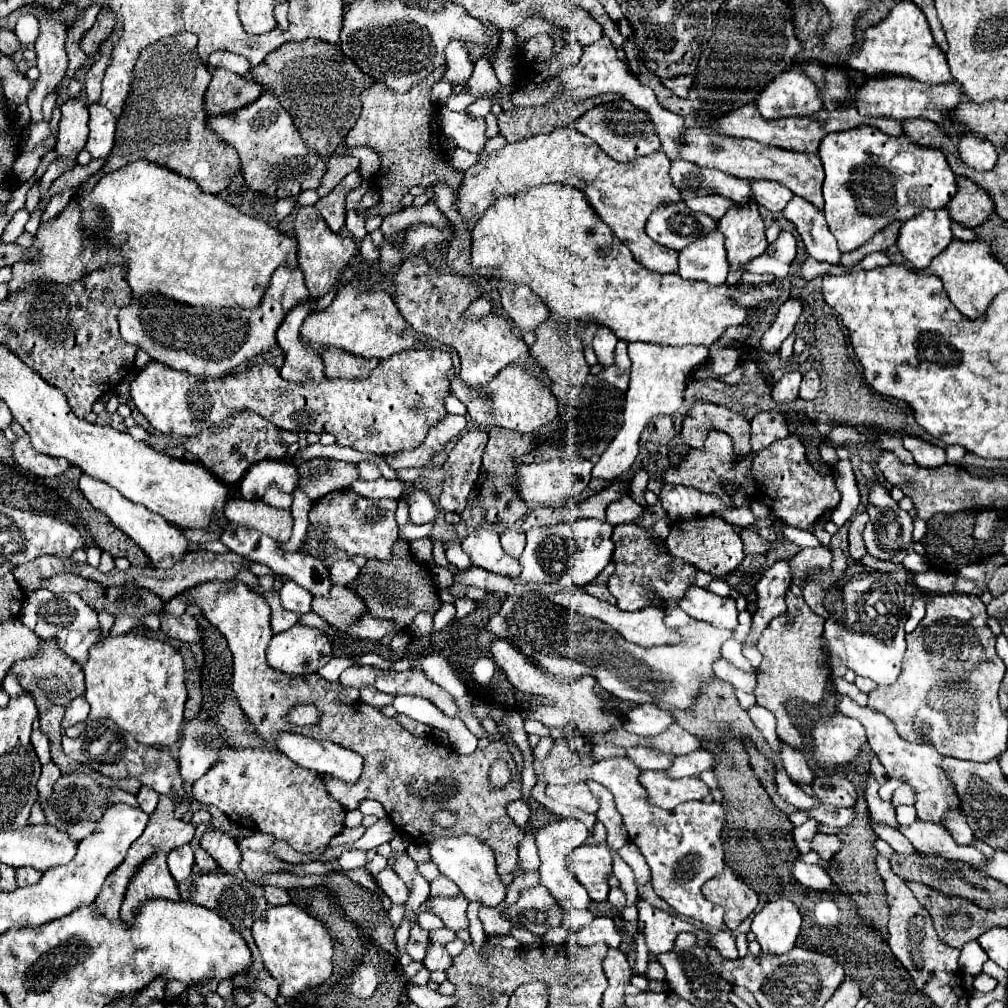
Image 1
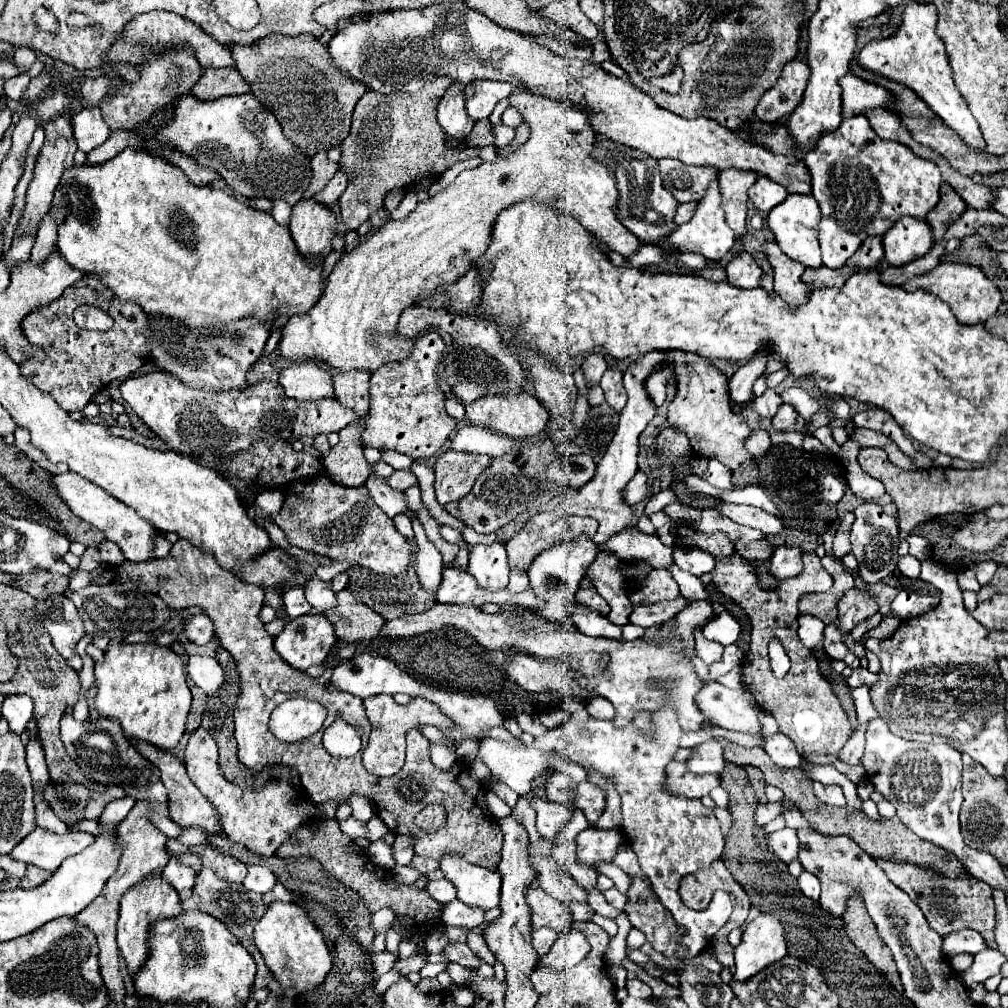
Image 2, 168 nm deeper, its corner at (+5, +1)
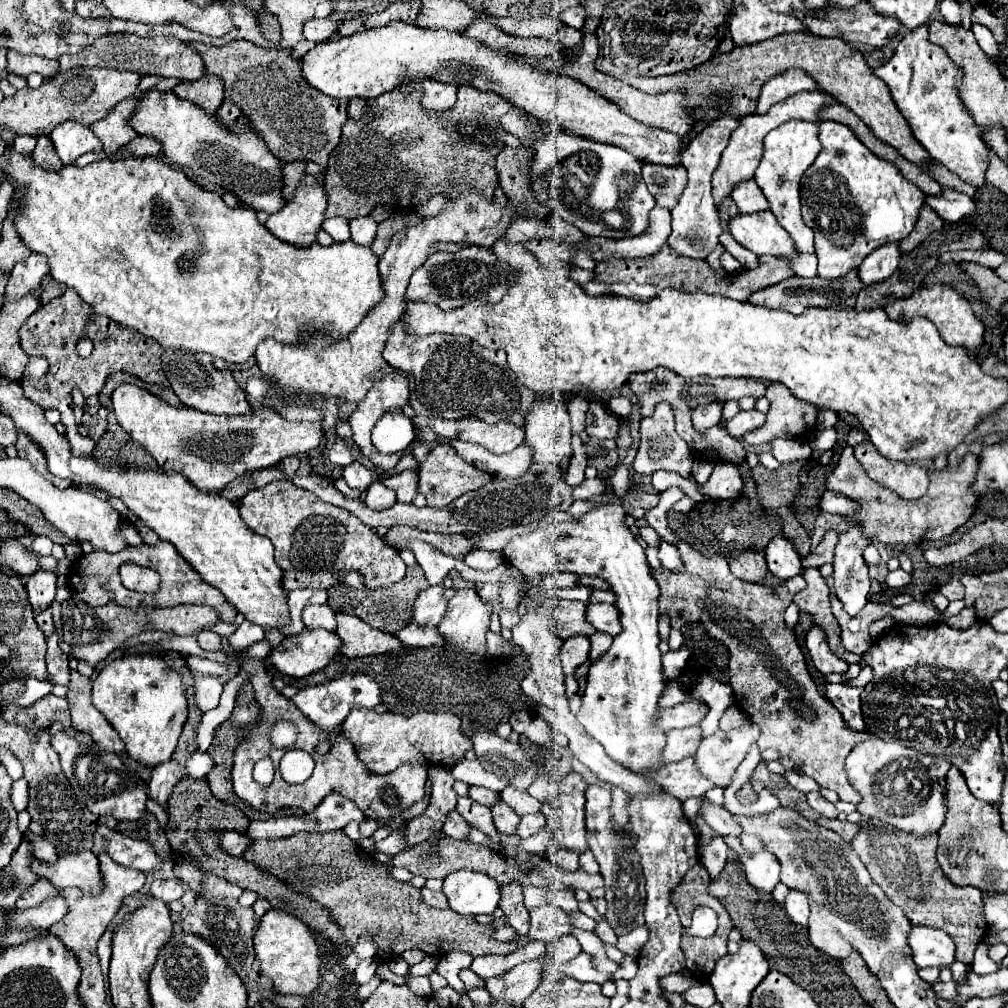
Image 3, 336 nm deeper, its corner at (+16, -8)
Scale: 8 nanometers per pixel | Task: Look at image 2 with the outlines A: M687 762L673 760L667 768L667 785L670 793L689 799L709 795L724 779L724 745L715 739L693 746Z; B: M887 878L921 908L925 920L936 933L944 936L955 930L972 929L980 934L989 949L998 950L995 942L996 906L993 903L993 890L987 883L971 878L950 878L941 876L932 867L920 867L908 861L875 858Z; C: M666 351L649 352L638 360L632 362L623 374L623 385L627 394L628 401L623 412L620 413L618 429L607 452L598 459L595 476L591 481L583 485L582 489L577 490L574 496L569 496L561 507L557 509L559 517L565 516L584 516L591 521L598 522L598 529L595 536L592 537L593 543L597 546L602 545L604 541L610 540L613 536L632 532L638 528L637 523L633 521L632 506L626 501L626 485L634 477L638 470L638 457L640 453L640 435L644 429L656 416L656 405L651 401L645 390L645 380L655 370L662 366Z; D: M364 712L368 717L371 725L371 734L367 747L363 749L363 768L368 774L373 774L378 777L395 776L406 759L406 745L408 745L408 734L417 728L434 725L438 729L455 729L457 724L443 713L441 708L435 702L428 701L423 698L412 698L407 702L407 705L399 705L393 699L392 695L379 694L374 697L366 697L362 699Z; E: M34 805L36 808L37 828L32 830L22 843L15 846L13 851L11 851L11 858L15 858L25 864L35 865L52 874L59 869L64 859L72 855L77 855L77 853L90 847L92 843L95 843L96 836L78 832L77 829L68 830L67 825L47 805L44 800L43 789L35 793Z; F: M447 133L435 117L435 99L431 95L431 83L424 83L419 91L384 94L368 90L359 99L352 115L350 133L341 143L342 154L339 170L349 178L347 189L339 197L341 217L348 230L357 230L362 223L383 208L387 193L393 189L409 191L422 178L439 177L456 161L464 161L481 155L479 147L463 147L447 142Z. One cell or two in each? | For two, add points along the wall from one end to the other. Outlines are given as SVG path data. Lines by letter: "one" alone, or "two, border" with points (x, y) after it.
A: two, border (686, 762), (685, 764), (694, 772), (722, 774)
B: one
C: one
D: one
E: two, border (37, 827), (40, 826), (59, 834), (62, 834), (67, 829)
F: one

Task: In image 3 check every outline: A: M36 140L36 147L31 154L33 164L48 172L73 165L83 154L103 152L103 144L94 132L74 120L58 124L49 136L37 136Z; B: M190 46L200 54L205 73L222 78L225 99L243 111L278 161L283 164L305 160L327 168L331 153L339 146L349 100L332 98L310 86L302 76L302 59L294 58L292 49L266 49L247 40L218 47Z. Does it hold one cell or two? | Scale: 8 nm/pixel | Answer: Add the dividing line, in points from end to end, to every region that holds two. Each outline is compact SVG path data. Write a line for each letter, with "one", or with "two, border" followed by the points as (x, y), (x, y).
A: two, border (49, 136), (59, 160), (64, 165)
B: one

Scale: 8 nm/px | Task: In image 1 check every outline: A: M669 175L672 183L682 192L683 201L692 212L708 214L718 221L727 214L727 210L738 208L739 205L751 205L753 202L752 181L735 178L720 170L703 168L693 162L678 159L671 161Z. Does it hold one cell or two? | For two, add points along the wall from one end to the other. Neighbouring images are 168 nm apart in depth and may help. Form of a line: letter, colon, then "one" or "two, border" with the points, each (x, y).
A: two, border (685, 201), (689, 197), (719, 193), (733, 198), (739, 204)

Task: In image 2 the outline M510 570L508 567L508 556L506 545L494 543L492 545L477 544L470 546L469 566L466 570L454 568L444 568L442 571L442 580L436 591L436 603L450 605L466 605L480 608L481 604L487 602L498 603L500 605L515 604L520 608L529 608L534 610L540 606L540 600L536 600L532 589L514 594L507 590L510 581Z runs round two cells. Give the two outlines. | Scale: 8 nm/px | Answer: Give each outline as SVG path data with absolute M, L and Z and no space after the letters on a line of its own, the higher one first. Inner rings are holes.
M477 544L470 546L469 566L466 569L475 579L480 590L499 592L507 588L510 581L506 545Z
M443 569L442 580L436 591L436 603L480 608L481 604L487 602L500 605L510 603L518 605L520 608L532 609L532 611L541 604L540 600L536 600L536 596L530 588L518 594L511 593L507 589L499 592L480 590L471 573L466 570Z

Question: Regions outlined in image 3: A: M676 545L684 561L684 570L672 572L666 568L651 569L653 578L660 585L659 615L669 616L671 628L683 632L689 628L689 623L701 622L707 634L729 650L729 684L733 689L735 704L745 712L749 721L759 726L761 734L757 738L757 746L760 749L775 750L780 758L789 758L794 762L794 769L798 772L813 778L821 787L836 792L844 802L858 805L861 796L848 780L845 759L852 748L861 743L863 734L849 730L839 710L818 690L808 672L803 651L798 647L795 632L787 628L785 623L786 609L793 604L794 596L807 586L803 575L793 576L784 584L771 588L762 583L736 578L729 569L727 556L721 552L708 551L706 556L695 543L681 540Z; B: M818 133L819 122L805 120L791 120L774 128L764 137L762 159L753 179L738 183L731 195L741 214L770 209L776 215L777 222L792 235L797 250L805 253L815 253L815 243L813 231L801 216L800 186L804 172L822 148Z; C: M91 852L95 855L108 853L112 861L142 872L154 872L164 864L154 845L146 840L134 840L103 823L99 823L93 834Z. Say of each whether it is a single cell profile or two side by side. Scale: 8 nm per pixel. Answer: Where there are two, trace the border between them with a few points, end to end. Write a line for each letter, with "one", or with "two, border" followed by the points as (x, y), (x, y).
A: one
B: two, border (753, 179), (763, 194), (770, 208)
C: one

